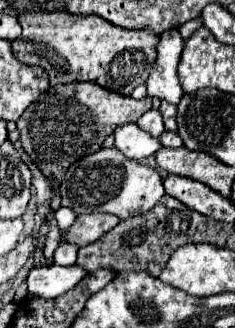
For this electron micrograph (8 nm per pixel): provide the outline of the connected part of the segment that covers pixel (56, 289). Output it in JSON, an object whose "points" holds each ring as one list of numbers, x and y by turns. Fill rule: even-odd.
{"points":[[78,265,74,267,32,267,28,275,28,293,36,297,54,299,70,291,74,285,78,285,86,277,86,271]]}

